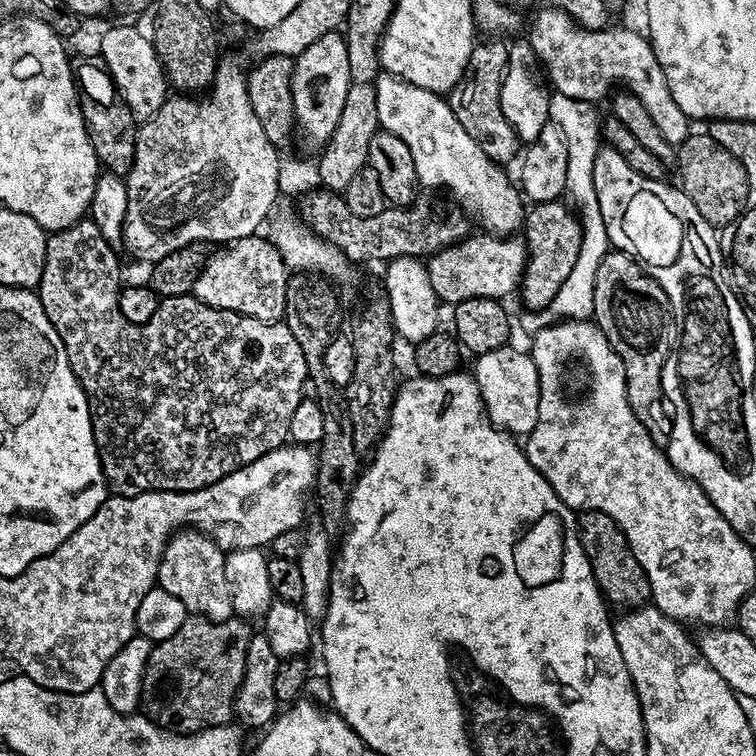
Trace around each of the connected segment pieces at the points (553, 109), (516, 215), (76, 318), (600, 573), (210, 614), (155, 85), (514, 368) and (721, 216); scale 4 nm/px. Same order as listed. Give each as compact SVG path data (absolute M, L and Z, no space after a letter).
M559 94L549 95L548 101L550 102L550 110L548 111L548 118L551 123L562 126L562 130L566 134L566 142L568 143L568 149L570 150L570 158L566 162L566 192L570 197L572 195L571 203L578 209L578 215L580 217L580 225L583 228L581 249L578 252L578 259L574 262L574 267L570 270L570 274L567 275L566 281L563 282L558 293L548 304L548 307L539 310L526 310L522 312L520 318L520 324L518 320L518 326L528 332L527 335L535 335L540 332L541 329L547 325L555 324L562 319L570 320L586 320L593 317L594 306L594 279L597 277L598 266L605 254L610 250L608 243L608 235L606 234L605 222L602 221L602 214L600 213L600 207L598 206L598 194L596 193L596 187L594 186L594 162L596 161L596 154L600 151L602 144L598 139L598 128L592 125L592 120L584 112L568 112L568 108L576 108L577 100L574 98L566 98Z
M387 74L377 76L375 86L380 127L383 131L398 134L398 138L402 138L402 142L406 142L406 146L410 146L410 154L414 157L416 179L423 187L425 184L428 188L448 188L449 194L461 204L457 205L475 223L477 220L484 227L481 229L485 233L512 234L523 225L526 208L525 205L520 205L521 189L514 183L513 177L511 180L504 173L507 171L496 161L491 160L482 150L482 146L478 146L478 142L474 142L474 138L470 138L470 134L466 134L462 122L458 122L458 118L454 118L454 110L441 93L422 90L422 86L414 86L410 82Z
M91 218L79 220L76 224L54 232L48 236L46 258L42 278L38 285L38 295L42 302L42 310L46 310L46 318L58 330L58 338L66 346L66 354L70 366L74 370L77 382L88 396L88 409L92 415L92 437L96 443L96 452L100 456L100 469L104 471L107 487L117 496L137 496L143 492L193 492L199 488L218 482L223 476L234 470L262 458L276 448L285 447L289 439L290 418L294 418L294 406L305 395L304 380L309 379L306 358L302 354L302 346L298 346L298 338L290 334L287 323L269 322L243 316L230 310L211 308L203 304L195 295L189 294L179 299L161 299L154 318L145 324L131 324L122 318L120 309L120 264L112 253L113 245L102 238L102 230Z
M584 510L579 513L578 527L582 550L590 562L596 585L600 587L605 601L609 605L617 604L620 610L645 607L652 599L646 570L642 570L638 558L634 558L628 540L624 537L622 529L614 522L614 518L610 518L610 514Z
M189 527L173 531L158 566L159 587L170 590L174 598L182 598L182 606L186 606L189 613L208 620L231 620L234 613L230 586L226 586L225 555L225 549L216 545L205 532Z
M112 28L100 40L99 59L108 69L120 97L126 102L133 116L147 118L161 108L169 99L170 85L160 64L160 56L151 39L136 28Z
M513 346L479 353L475 357L474 379L480 396L484 399L484 410L493 424L517 438L526 438L538 423L540 383L538 370L527 351L519 352Z
M689 131L688 137L676 148L675 167L680 168L679 187L694 202L698 214L706 218L713 228L723 230L729 224L735 224L736 219L744 212L748 204L748 175L746 166L726 150L726 146L718 146L707 131Z

